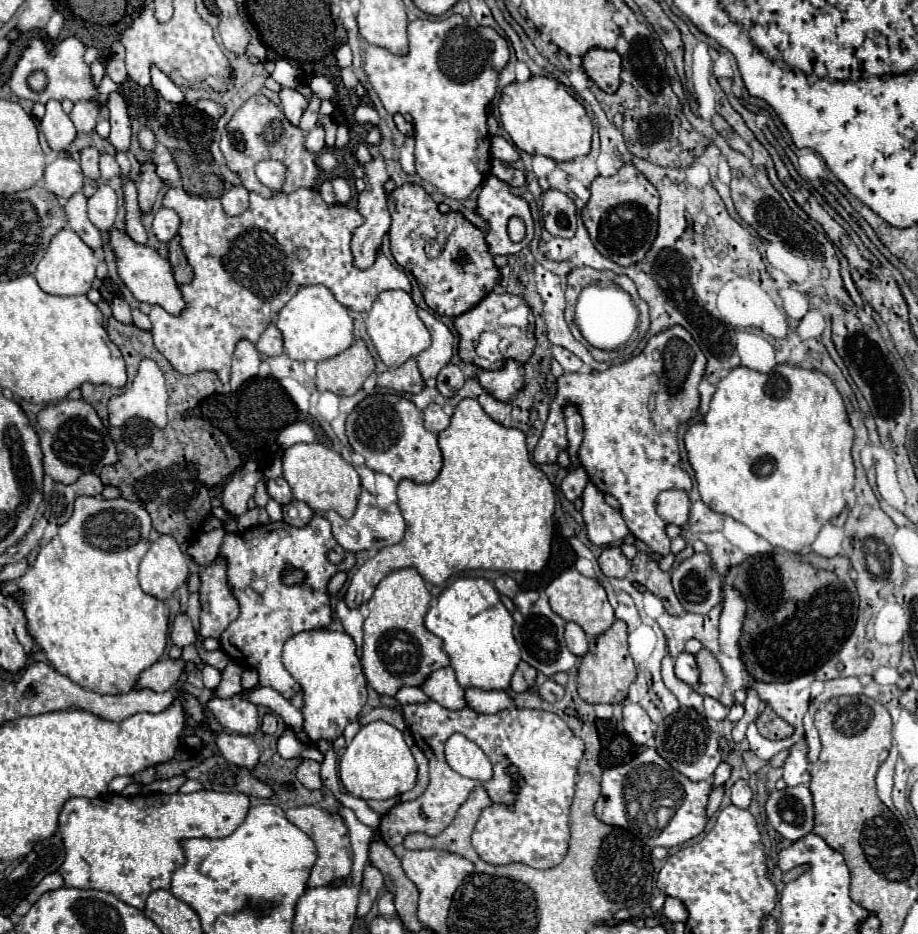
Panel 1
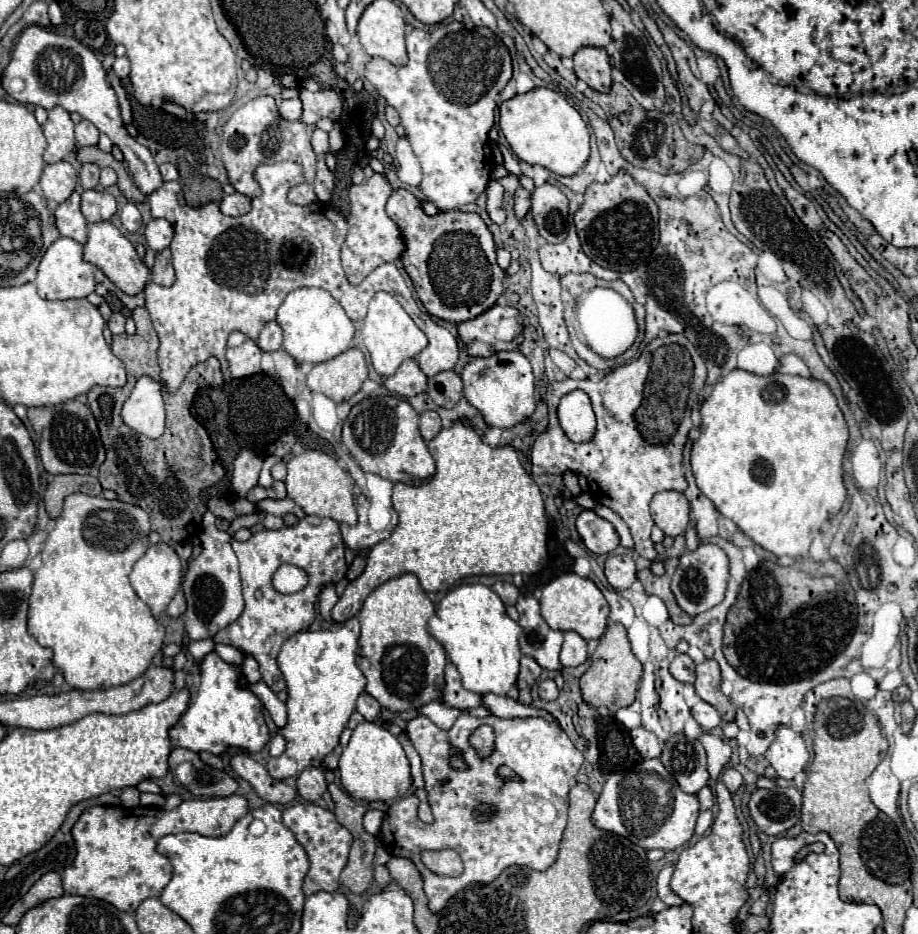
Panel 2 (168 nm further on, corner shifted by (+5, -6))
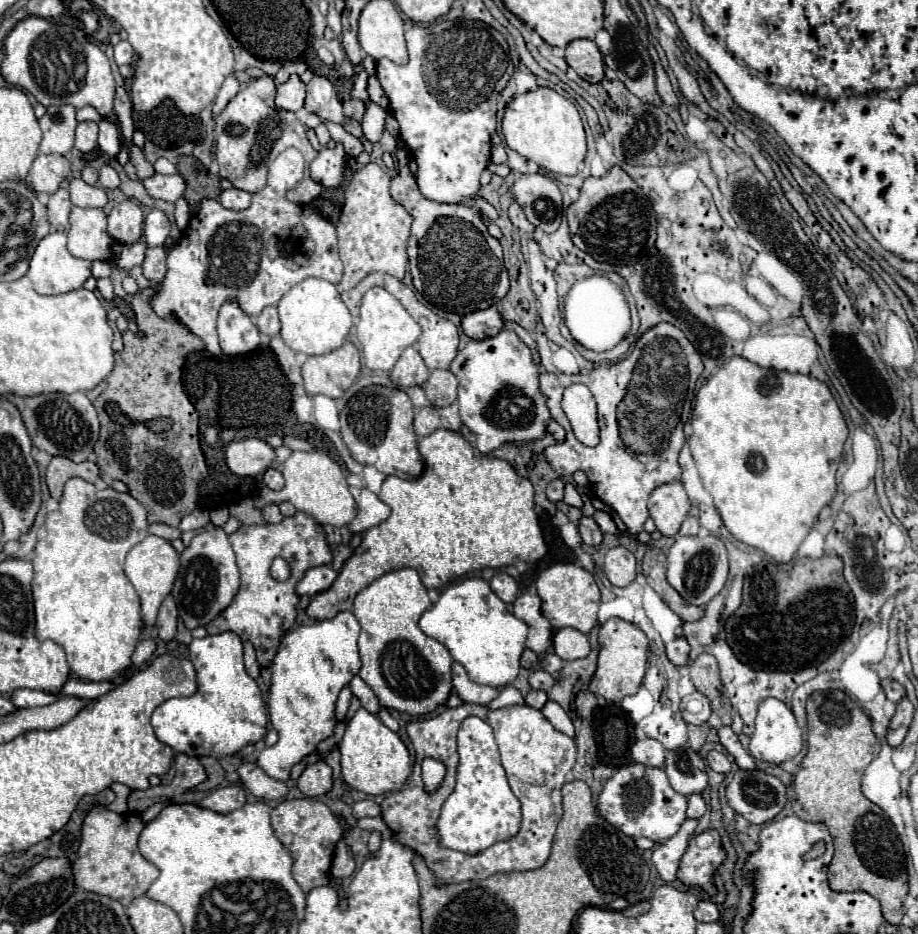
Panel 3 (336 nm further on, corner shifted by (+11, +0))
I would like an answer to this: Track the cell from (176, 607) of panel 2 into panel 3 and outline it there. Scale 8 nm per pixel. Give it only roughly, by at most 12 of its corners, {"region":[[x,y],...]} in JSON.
{"region":[[167,596],[157,614],[159,638],[171,642],[177,628],[177,606]]}

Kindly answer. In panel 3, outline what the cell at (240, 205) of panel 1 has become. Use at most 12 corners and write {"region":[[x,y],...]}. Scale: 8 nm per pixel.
{"region":[[223,190],[219,202],[229,210],[249,208],[251,194]]}

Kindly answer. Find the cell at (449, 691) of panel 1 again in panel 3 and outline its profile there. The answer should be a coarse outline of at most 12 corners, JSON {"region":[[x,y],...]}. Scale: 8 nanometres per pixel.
{"region":[[451,666],[453,690],[463,702],[489,704],[493,686],[471,682],[465,668]]}

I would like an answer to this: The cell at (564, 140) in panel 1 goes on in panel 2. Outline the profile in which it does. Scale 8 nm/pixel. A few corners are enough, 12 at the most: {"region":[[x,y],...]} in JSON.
{"region":[[549,88],[499,106],[515,156],[559,176],[589,158],[581,114]]}

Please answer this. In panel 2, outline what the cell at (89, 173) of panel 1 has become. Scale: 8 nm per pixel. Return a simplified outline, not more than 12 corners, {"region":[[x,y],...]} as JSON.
{"region":[[83,164],[79,172],[85,190],[99,188],[97,164]]}

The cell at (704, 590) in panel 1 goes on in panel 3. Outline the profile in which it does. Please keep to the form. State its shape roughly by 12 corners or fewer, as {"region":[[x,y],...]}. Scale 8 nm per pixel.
{"region":[[677,536],[667,582],[693,606],[729,574],[717,536]]}

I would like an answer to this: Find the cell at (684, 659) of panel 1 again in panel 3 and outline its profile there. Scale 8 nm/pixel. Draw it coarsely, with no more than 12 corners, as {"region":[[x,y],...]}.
{"region":[[685,638],[665,644],[675,666],[687,666],[689,644]]}

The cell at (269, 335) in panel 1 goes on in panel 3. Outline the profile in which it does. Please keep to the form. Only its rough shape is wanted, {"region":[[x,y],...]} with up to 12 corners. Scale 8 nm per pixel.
{"region":[[267,306],[253,322],[259,332],[277,336],[281,330],[277,308]]}

